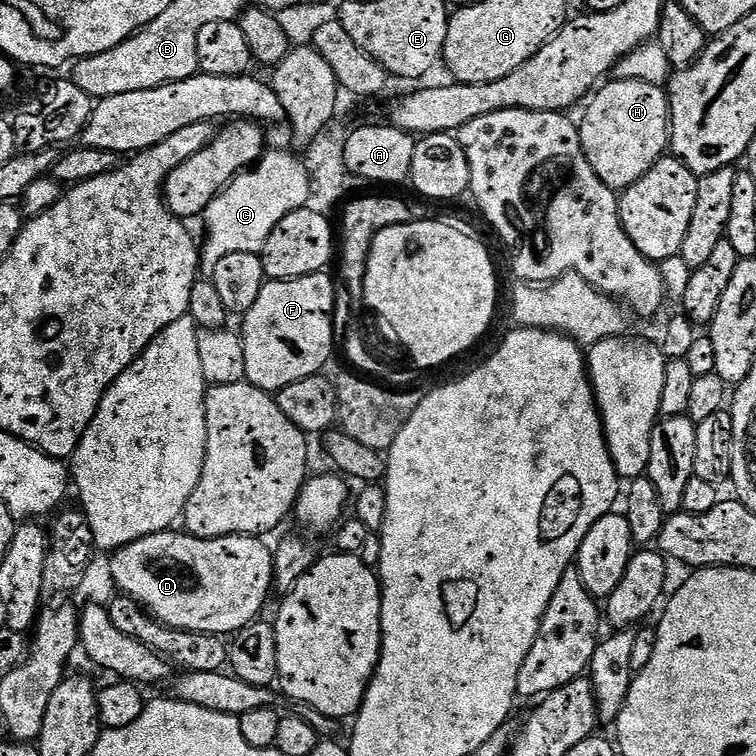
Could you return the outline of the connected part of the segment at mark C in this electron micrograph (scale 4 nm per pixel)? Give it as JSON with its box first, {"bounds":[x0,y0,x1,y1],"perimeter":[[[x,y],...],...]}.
{"bounds":[202,151,312,270],"perimeter":[[[265,151],[255,165],[232,179],[232,183],[217,194],[202,217],[208,223],[208,241],[202,244],[202,264],[211,270],[226,254],[260,253],[266,238],[294,210],[305,207],[312,194],[310,168],[288,152]]]}

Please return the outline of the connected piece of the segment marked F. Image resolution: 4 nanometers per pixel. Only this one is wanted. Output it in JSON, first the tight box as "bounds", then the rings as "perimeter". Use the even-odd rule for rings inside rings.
{"bounds":[242,271,338,394],"perimeter":[[[327,271],[315,272],[293,280],[268,280],[258,294],[258,302],[242,317],[242,339],[246,356],[245,381],[269,394],[278,394],[290,382],[302,382],[302,378],[319,376],[325,371],[332,356],[332,343],[337,343],[338,332],[332,329],[332,311],[336,308],[337,281],[328,277]]]}

